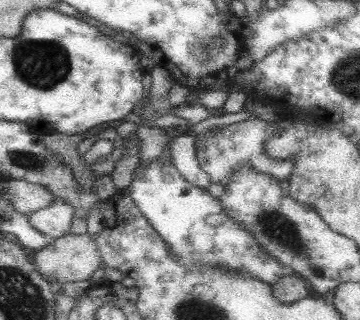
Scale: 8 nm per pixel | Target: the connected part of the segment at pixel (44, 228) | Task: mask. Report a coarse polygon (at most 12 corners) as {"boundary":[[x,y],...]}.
{"boundary":[[53,195],[48,207],[27,217],[54,239],[69,234],[73,209]]}

